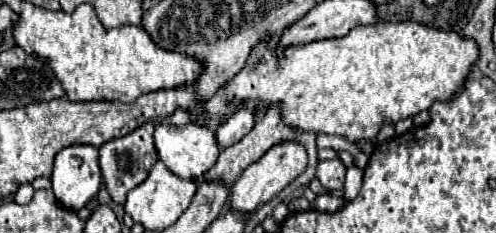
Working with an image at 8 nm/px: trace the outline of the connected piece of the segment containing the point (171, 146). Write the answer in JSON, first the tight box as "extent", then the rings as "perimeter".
{"extent":[155,123,221,179],"perimeter":[[[189,123],[181,127],[179,125],[157,125],[155,127],[155,147],[157,147],[159,159],[183,179],[203,177],[215,165],[221,153],[217,139],[215,139],[215,131],[199,123]]]}

